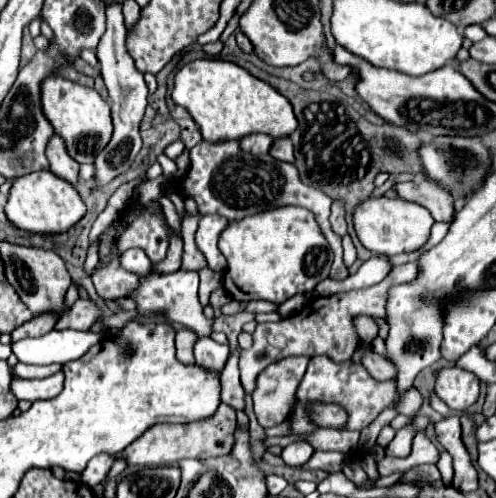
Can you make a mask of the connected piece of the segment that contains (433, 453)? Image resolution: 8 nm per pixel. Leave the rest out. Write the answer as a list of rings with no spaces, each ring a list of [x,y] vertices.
[[[418,432],[414,438],[410,456],[406,456],[404,460],[398,460],[396,464],[384,464],[384,460],[380,460],[378,472],[380,476],[390,476],[394,472],[406,472],[418,464],[436,464],[438,458],[440,458],[440,452],[434,448],[434,444],[424,436],[424,432]]]

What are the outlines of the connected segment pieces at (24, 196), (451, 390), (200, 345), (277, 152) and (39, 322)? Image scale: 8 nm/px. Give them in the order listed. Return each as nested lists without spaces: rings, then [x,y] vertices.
[[[50,170],[30,172],[14,180],[8,202],[6,202],[6,218],[20,230],[32,234],[62,234],[68,232],[78,220],[86,214],[86,206],[78,194],[78,190],[66,182],[64,178],[56,176]]]
[[[456,364],[440,368],[436,372],[436,396],[444,400],[452,410],[464,412],[478,400],[480,380],[476,374],[458,368]]]
[[[198,338],[194,344],[194,358],[196,364],[214,372],[222,372],[230,356],[228,345],[216,344],[212,338]]]
[[[278,138],[272,144],[270,154],[276,160],[282,160],[282,162],[294,162],[294,150],[292,150],[292,144],[290,144],[290,138]]]
[[[34,316],[30,322],[22,324],[22,328],[16,328],[12,332],[12,342],[18,342],[22,338],[40,338],[54,328],[56,320],[58,316]]]

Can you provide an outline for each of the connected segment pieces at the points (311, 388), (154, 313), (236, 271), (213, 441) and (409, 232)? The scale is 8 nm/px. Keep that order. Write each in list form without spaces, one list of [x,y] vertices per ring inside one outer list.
[[[314,356],[310,358],[308,370],[304,374],[304,380],[300,382],[298,388],[298,404],[294,414],[288,418],[290,424],[290,434],[294,436],[302,436],[302,434],[312,434],[314,430],[318,430],[320,426],[310,418],[310,412],[306,410],[312,404],[338,404],[346,410],[348,420],[344,430],[356,430],[360,432],[362,428],[366,428],[384,408],[394,406],[398,410],[398,414],[404,414],[406,418],[412,418],[412,406],[422,406],[424,396],[420,394],[420,390],[416,386],[410,386],[404,394],[398,392],[396,388],[396,380],[374,380],[366,368],[362,368],[362,364],[354,362],[354,360],[344,360],[344,362],[334,362],[328,356]]]
[[[140,248],[126,250],[122,254],[120,266],[140,278],[138,286],[130,292],[130,298],[136,302],[138,314],[148,316],[148,318],[162,316],[168,322],[178,322],[186,328],[196,330],[198,336],[210,336],[212,320],[208,320],[202,314],[202,306],[198,302],[198,272],[182,270],[182,272],[172,272],[172,274],[158,274],[158,272],[152,270],[152,262],[146,256],[146,252],[140,250]]]
[[[280,206],[232,220],[222,230],[218,246],[228,260],[224,288],[234,300],[246,302],[260,298],[282,304],[298,292],[310,292],[320,280],[328,278],[334,260],[314,214],[300,206]]]
[[[220,402],[218,410],[210,418],[190,424],[154,424],[154,428],[148,428],[140,438],[134,440],[134,444],[114,458],[124,460],[128,466],[172,466],[184,458],[228,456],[234,446],[234,418],[236,410]]]
[[[368,198],[364,200],[354,214],[354,228],[360,238],[360,242],[374,254],[408,254],[414,250],[420,250],[428,238],[430,230],[434,226],[434,218],[430,212],[414,202],[404,200],[390,200],[390,198]]]

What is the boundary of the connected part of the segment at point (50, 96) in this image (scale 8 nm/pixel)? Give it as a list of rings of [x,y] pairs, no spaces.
[[[50,76],[42,84],[42,106],[44,106],[46,118],[54,126],[54,132],[64,138],[66,148],[70,150],[70,156],[76,162],[92,164],[94,156],[98,156],[98,152],[110,142],[112,130],[114,130],[110,104],[104,102],[96,90],[70,82],[62,76]]]

